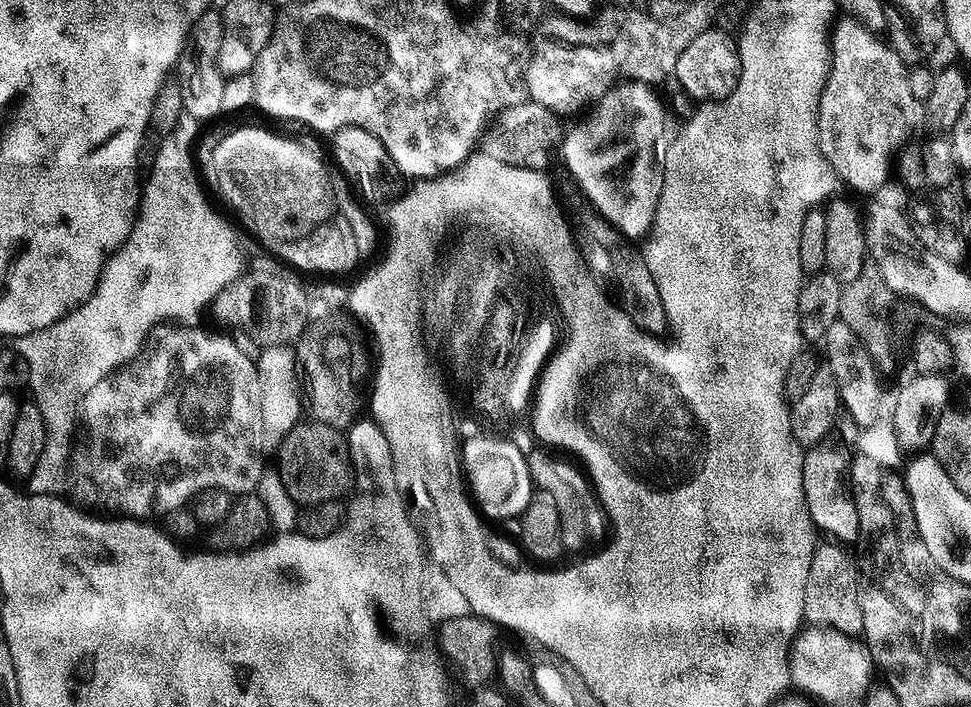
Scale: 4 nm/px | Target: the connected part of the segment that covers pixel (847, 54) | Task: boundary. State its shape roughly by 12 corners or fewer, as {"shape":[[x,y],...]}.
{"shape":[[844,18],[830,32],[820,150],[860,192],[913,139],[904,60]]}

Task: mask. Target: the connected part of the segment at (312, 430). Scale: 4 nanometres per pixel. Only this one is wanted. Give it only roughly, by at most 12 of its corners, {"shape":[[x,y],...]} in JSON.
{"shape":[[319,422],[283,433],[278,471],[297,505],[352,484],[345,433]]}

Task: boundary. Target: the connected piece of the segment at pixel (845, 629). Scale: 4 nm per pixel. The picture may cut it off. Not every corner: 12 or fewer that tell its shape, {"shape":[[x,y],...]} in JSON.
{"shape":[[813,547],[803,619],[859,637],[862,593],[847,547]]}

